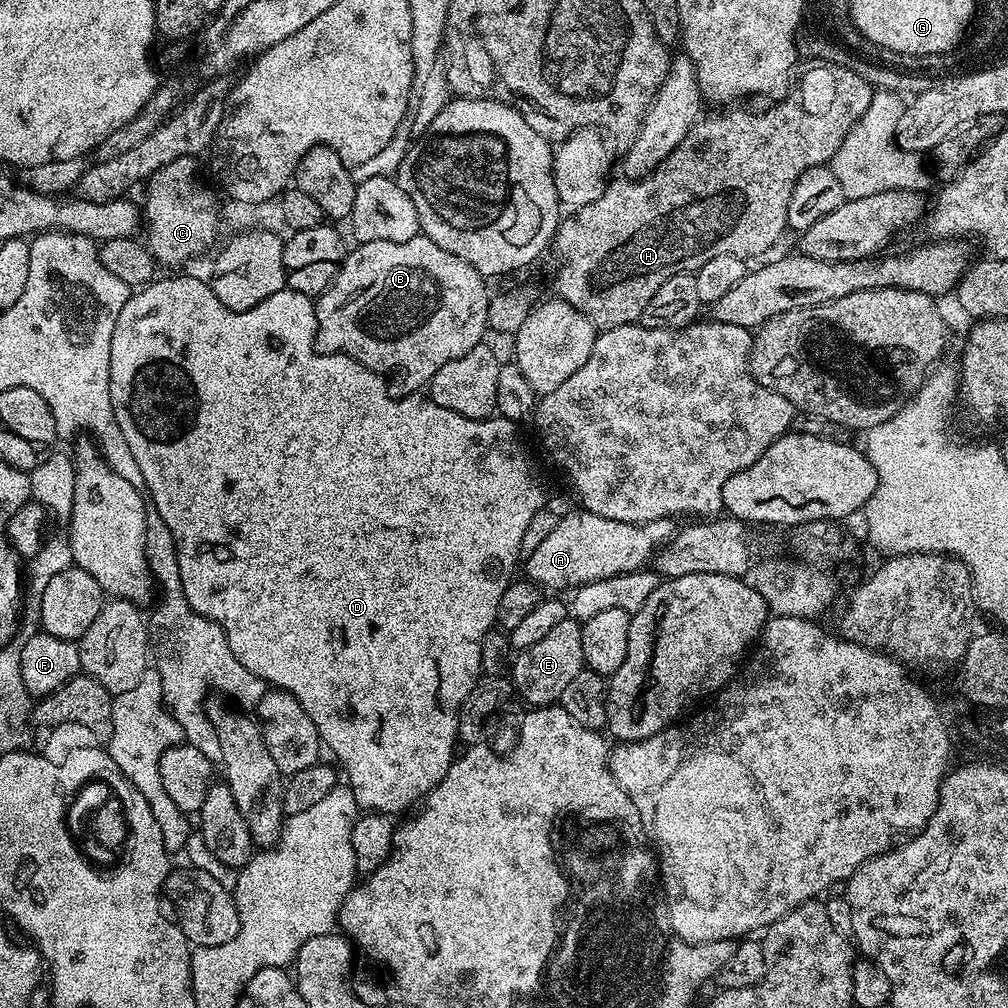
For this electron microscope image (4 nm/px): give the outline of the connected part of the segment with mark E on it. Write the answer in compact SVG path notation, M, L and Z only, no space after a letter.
M566 618L558 622L534 646L521 648L515 653L510 664L512 670L511 687L528 703L528 706L546 708L555 705L559 701L562 690L573 680L574 674L585 671L584 655L582 654L582 630L581 621Z

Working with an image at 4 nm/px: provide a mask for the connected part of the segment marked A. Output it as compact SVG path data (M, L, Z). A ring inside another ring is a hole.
M568 512L557 519L553 532L542 541L538 550L527 556L527 579L544 590L575 590L582 584L614 578L627 572L641 571L647 565L644 563L647 560L649 563L672 539L672 524L673 521L668 518L650 520L646 524L627 524L602 518L593 512Z

